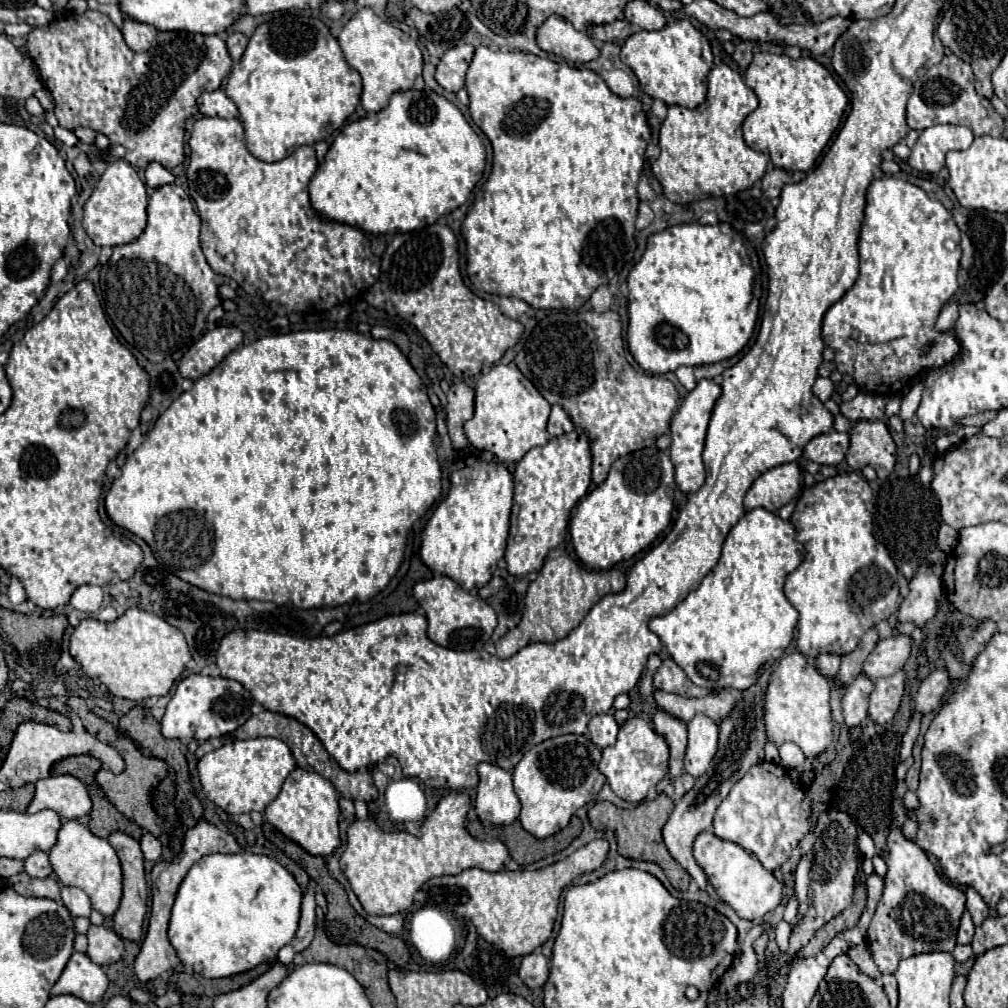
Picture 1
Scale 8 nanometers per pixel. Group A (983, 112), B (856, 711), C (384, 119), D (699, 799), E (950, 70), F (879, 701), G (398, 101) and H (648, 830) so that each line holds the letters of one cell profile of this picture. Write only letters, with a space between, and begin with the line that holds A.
A E
B
C G
D
F
H

